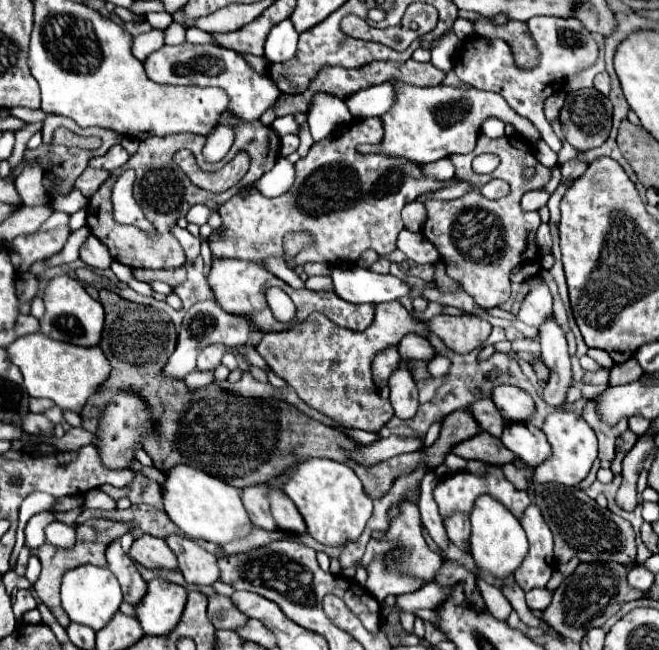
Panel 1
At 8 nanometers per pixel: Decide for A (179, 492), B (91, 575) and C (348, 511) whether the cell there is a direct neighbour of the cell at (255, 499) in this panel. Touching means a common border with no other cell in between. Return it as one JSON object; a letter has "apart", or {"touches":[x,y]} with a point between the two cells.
{"A":{"touches":[246,510]},"B":"apart","C":{"touches":[296,508]}}

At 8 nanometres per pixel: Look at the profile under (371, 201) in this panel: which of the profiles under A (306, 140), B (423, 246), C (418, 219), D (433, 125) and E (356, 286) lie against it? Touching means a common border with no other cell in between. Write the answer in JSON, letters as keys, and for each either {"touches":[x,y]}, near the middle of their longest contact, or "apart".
{"A":{"touches":[308,151]},"B":{"touches":[396,238]},"C":{"touches":[402,209]},"D":{"touches":[395,156]},"E":{"touches":[346,264]}}

